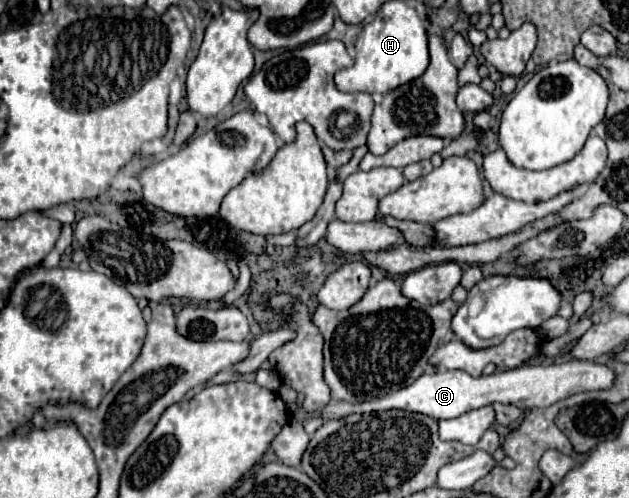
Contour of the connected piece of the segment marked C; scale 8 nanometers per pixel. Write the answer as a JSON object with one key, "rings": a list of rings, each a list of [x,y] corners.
{"rings":[[[563,361],[557,365],[523,365],[515,369],[505,369],[501,373],[471,377],[465,371],[435,371],[433,375],[421,375],[413,385],[399,389],[397,393],[387,393],[377,401],[363,401],[363,403],[347,403],[347,401],[329,401],[323,409],[315,411],[315,417],[321,419],[341,419],[351,413],[371,413],[371,411],[389,411],[401,409],[411,413],[421,413],[433,419],[453,419],[463,415],[465,411],[479,409],[491,403],[507,403],[515,405],[521,411],[535,409],[535,407],[549,407],[569,395],[595,391],[595,389],[609,389],[613,385],[613,371],[607,365],[593,363],[593,361]]]}

